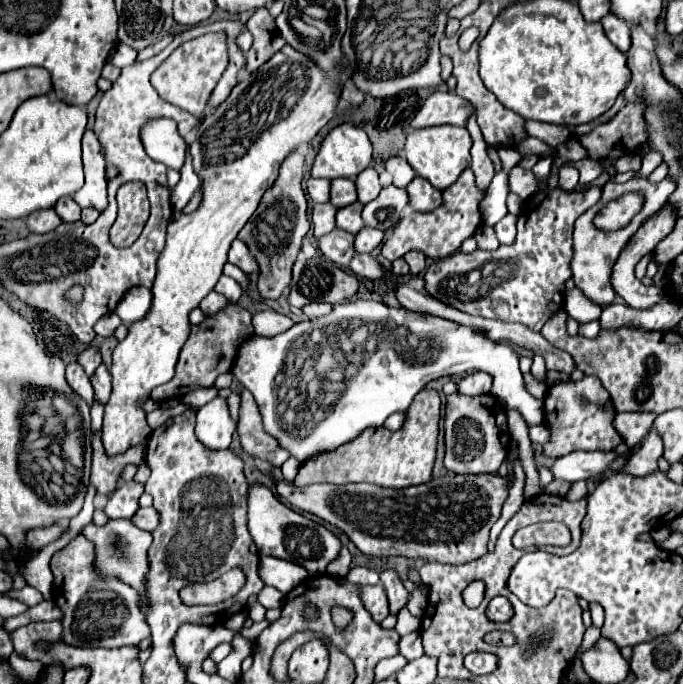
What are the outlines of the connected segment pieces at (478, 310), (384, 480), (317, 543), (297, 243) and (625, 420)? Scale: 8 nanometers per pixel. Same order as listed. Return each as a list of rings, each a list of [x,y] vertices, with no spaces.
[[[540,156],[540,162],[532,168],[538,180],[538,192],[522,204],[524,212],[518,216],[516,242],[512,246],[500,246],[496,252],[478,248],[472,254],[456,252],[440,262],[432,262],[424,270],[424,290],[428,290],[432,298],[472,316],[518,322],[540,332],[550,314],[562,306],[564,282],[572,276],[572,226],[578,216],[600,200],[602,194],[602,188],[596,184],[572,192],[566,192],[560,186],[552,190],[546,184],[550,166],[552,160]]]
[[[420,390],[406,412],[406,422],[400,430],[390,432],[386,428],[372,428],[364,430],[360,438],[346,442],[340,450],[332,450],[328,454],[316,454],[316,458],[308,458],[294,478],[294,486],[308,486],[314,482],[332,482],[332,484],[346,484],[346,482],[370,482],[384,488],[408,488],[414,484],[424,484],[432,478],[432,466],[436,460],[436,438],[438,438],[438,420],[440,420],[440,396],[436,390]]]
[[[260,482],[250,484],[246,498],[248,498],[248,532],[252,534],[252,540],[262,556],[274,556],[280,560],[296,562],[304,566],[308,574],[326,572],[328,562],[332,562],[340,550],[340,540],[330,530],[282,504],[272,494],[272,490]]]
[[[300,150],[292,152],[280,166],[280,176],[264,194],[260,206],[256,208],[256,214],[252,214],[252,222],[248,222],[238,238],[248,246],[250,254],[254,256],[260,272],[256,288],[262,298],[276,300],[282,296],[282,292],[290,286],[292,280],[292,264],[296,260],[296,254],[300,252],[302,238],[310,230],[308,214],[306,214],[306,196],[302,190],[302,176],[304,176],[304,154]]]
[[[622,412],[622,414],[616,414],[614,428],[622,436],[624,444],[632,448],[646,438],[646,434],[652,428],[654,418],[656,416],[650,412]]]

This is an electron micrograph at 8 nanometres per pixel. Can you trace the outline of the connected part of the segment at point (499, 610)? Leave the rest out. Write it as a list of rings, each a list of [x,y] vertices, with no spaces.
[[[496,596],[490,600],[490,604],[486,608],[486,616],[492,622],[506,622],[512,618],[512,606],[504,596]]]

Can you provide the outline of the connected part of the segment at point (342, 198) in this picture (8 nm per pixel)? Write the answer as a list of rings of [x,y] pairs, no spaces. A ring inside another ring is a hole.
[[[336,178],[332,180],[332,192],[330,192],[330,202],[336,208],[344,208],[352,202],[356,202],[356,186],[348,178]]]

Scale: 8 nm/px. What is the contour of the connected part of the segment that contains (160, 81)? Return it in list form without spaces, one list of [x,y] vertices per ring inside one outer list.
[[[208,33],[180,44],[152,74],[152,86],[166,102],[180,106],[194,116],[206,116],[206,100],[228,65],[226,34]]]

